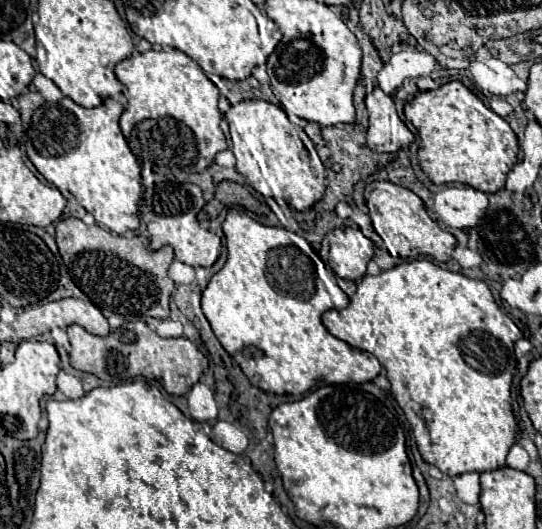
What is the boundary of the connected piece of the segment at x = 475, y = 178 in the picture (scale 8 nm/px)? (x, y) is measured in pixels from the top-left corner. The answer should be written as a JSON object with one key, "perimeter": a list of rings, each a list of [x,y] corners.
{"perimeter":[[[449,81],[433,91],[423,91],[405,103],[405,117],[419,133],[419,163],[435,183],[463,183],[483,193],[505,187],[505,177],[517,163],[517,137],[509,123],[489,109],[461,81]]]}

